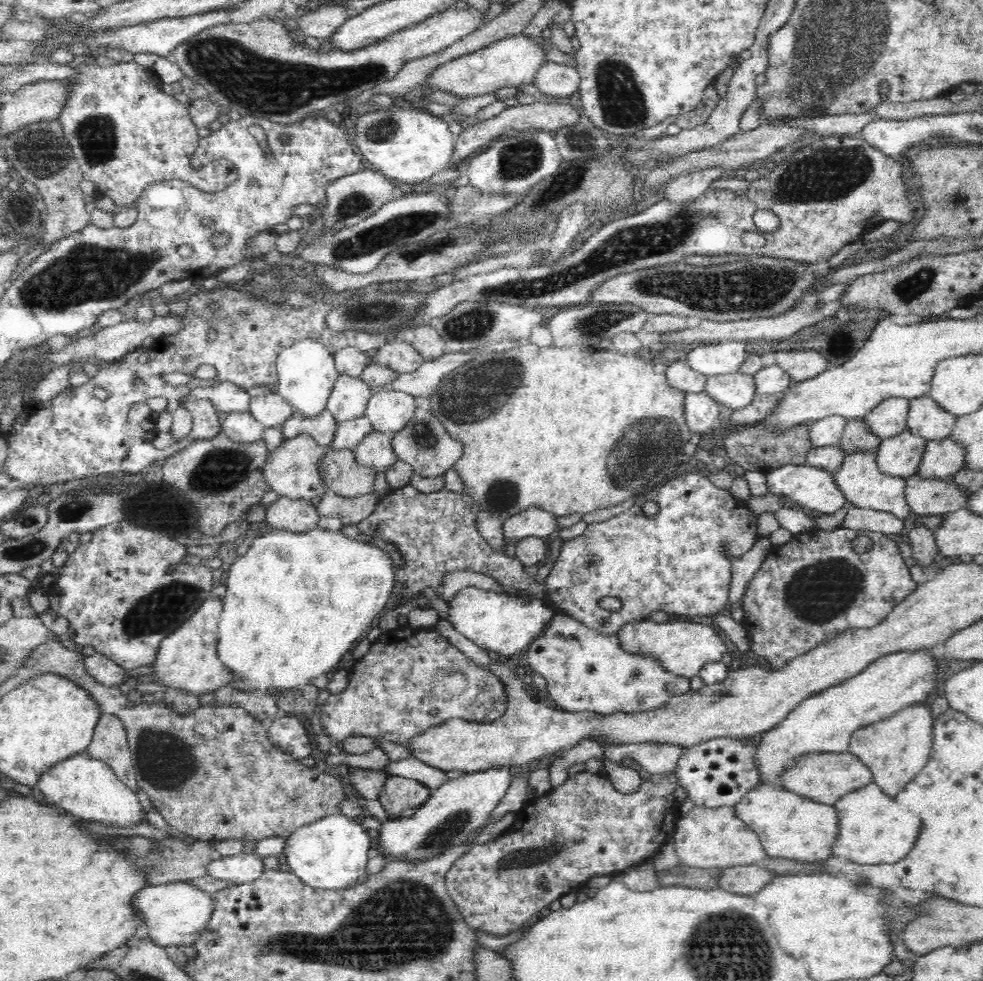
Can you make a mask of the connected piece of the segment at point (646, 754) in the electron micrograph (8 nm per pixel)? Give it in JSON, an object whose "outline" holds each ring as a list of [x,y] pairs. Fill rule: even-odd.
{"outline":[[[636,742],[616,746],[602,746],[604,758],[621,764],[624,758],[631,758],[646,768],[650,774],[668,774],[675,770],[681,754],[686,750],[677,744],[657,742]]]}

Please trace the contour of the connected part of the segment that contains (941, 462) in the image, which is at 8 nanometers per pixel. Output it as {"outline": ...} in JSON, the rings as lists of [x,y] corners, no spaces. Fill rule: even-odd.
{"outline":[[[934,439],[926,444],[917,474],[921,478],[946,480],[967,465],[967,448],[955,439]]]}

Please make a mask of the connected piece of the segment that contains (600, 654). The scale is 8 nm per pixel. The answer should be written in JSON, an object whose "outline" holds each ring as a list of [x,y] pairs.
{"outline":[[[560,612],[555,613],[547,628],[523,652],[528,659],[528,664],[545,678],[550,698],[556,702],[559,709],[570,713],[644,712],[663,708],[671,698],[682,696],[681,694],[691,689],[689,677],[670,674],[659,664],[659,659],[655,658],[655,655],[624,650],[619,643],[618,634],[600,634],[598,630],[592,630],[586,623]]]}

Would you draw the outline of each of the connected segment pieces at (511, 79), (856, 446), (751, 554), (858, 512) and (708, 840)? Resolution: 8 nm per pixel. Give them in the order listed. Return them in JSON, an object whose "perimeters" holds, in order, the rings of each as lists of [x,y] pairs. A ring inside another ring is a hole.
{"perimeters":[[[[520,33],[497,40],[476,52],[448,60],[442,66],[438,66],[426,80],[436,88],[434,92],[454,92],[463,99],[488,94],[498,88],[517,88],[521,84],[531,84],[539,69],[543,68],[544,62],[547,62],[546,54],[534,37]]],[[[862,418],[848,420],[838,446],[848,456],[857,451],[877,450],[881,442],[880,437],[872,435],[870,427]]],[[[768,536],[760,537],[742,558],[734,560],[731,568],[731,588],[728,591],[730,602],[735,603],[743,597],[746,582],[749,582],[762,567],[762,562],[772,547]]],[[[850,507],[841,526],[852,530],[866,529],[882,534],[898,535],[904,528],[904,518],[898,518],[890,512]]],[[[695,806],[691,811],[676,823],[676,830],[673,832],[675,852],[680,864],[701,869],[716,867],[719,870],[735,867],[738,865],[754,864],[767,857],[764,847],[756,833],[749,829],[740,817],[733,812],[733,807],[706,807]]]]}

